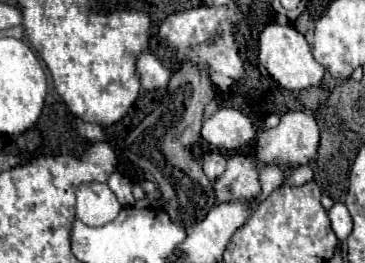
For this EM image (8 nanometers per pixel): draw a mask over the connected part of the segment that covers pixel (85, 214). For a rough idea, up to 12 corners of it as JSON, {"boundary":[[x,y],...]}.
{"boundary":[[82,183],[76,217],[88,227],[116,219],[122,205],[106,183]]}

